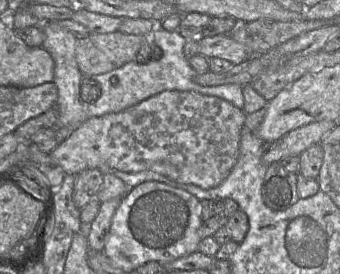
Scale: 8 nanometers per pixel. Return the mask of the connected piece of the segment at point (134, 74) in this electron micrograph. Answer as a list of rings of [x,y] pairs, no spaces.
[[[154,22],[154,29],[146,36],[149,42],[154,42],[162,50],[160,59],[147,63],[131,61],[123,66],[103,74],[93,74],[90,77],[101,86],[101,95],[94,102],[82,101],[87,117],[99,117],[108,113],[118,113],[139,102],[166,90],[194,91],[204,95],[224,99],[242,110],[244,96],[242,85],[225,84],[218,86],[202,86],[194,81],[198,72],[189,64],[183,48],[186,38],[178,30],[167,31],[159,23]]]

